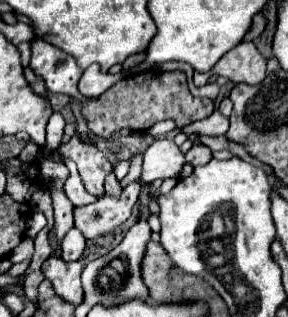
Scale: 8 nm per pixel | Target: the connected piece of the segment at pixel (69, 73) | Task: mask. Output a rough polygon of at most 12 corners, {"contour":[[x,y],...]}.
{"contour":[[33,40],[31,68],[51,92],[75,98],[81,68],[63,50]]}

